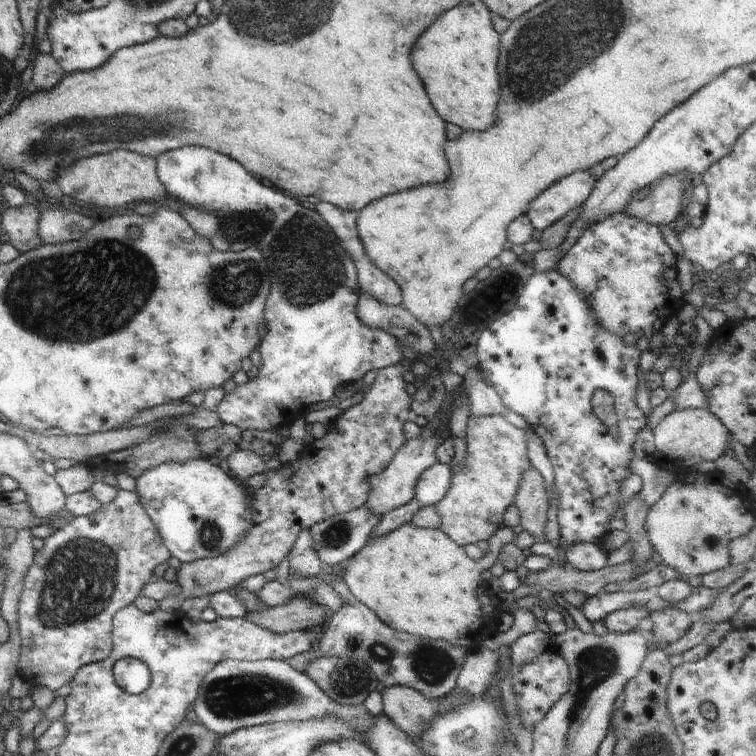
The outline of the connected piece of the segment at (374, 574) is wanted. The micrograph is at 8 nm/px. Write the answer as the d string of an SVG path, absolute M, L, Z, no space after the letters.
M404 523L384 536L377 536L354 553L345 562L343 581L362 604L373 610L382 622L393 629L409 632L420 638L445 640L470 652L470 646L474 642L480 641L482 637L484 640L494 637L483 619L483 616L490 618L492 614L488 613L492 613L495 607L491 584L482 580L480 574L497 561L500 548L504 544L516 542L517 532L518 529L509 526L498 528L488 540L489 552L480 561L475 562L440 529L415 527L412 523Z

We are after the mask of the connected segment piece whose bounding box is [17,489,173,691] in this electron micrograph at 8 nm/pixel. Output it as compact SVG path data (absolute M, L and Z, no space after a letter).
M117 490L117 495L112 502L105 505L100 505L100 508L90 516L75 516L69 523L62 525L59 529L53 532L49 537L44 539L43 547L40 550L34 551L33 563L30 565L26 576L24 577L24 586L19 596L17 608L18 613L18 628L19 632L18 643L21 646L19 656L19 674L33 685L42 684L50 690L58 690L64 684L70 683L74 678L76 671L87 665L88 663L97 663L110 656L113 640L113 616L125 606L133 604L136 597L140 596L142 589L152 580L154 580L154 568L163 562L169 562L173 556L163 543L162 537L152 522L152 519L146 514L145 508L140 504L136 492Z

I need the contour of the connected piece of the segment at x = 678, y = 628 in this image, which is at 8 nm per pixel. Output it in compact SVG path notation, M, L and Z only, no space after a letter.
M666 607L651 613L649 620L653 625L651 631L656 641L670 644L687 633L693 623L693 615L680 609Z

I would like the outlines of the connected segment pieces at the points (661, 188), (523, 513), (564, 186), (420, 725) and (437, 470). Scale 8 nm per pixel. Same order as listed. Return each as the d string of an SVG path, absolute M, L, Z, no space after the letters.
M670 175L660 178L654 184L649 186L650 194L646 198L630 201L624 212L631 217L646 221L651 225L669 225L683 211L685 205L683 201L682 184L683 176Z
M531 465L522 473L514 504L521 518L519 529L532 534L535 542L544 542L549 496L542 475Z
M574 172L542 191L527 210L526 215L533 227L543 231L578 209L593 191L594 183L588 172Z
M394 685L380 689L383 697L383 714L388 715L409 737L423 735L425 727L437 715L437 710L433 707L432 701L420 694L417 690L402 685Z
M434 463L427 468L416 483L415 498L422 507L437 505L450 490L453 479L453 466Z

